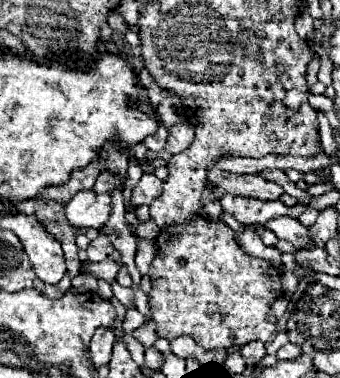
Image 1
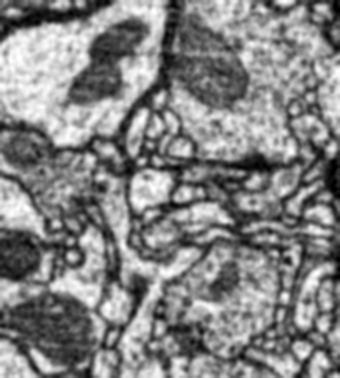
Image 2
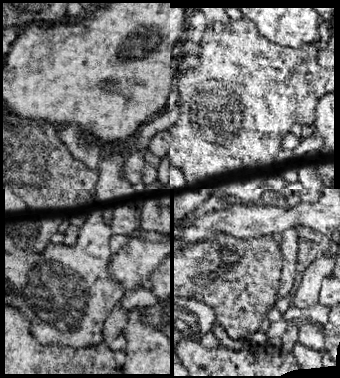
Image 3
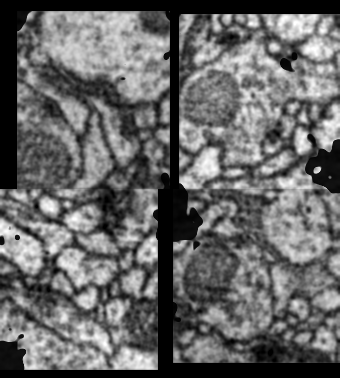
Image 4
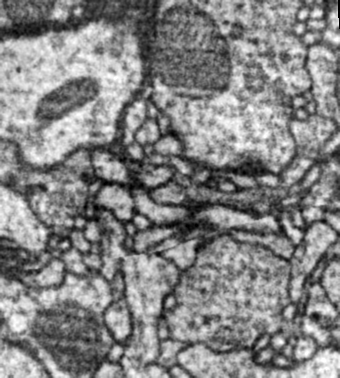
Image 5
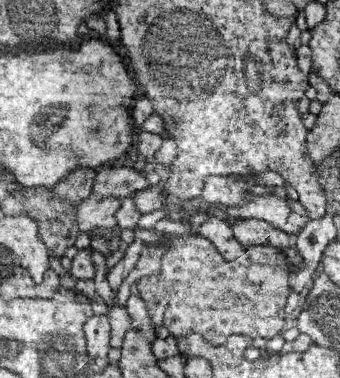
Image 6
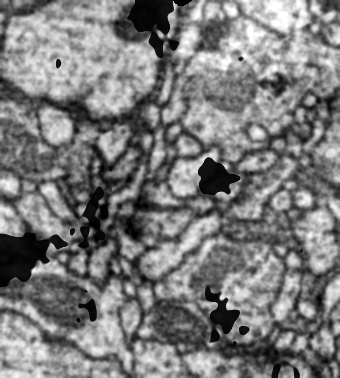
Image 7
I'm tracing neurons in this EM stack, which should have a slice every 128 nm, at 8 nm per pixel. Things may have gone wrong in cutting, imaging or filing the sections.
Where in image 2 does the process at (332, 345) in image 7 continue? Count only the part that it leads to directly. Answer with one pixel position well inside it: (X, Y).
(302, 348)

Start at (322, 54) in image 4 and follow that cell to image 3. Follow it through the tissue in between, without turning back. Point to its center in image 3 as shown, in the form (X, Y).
(328, 59)

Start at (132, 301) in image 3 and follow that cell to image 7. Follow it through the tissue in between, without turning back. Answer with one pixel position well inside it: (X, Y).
(147, 300)

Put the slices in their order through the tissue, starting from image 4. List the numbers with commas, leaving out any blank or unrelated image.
4, 7, 3, 2, 5, 6, 1

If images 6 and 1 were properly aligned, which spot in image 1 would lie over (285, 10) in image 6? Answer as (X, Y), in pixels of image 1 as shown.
(295, 2)

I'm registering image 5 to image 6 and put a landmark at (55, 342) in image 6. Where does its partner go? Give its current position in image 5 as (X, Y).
(75, 333)

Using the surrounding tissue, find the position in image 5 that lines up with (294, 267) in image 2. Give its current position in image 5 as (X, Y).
(304, 266)

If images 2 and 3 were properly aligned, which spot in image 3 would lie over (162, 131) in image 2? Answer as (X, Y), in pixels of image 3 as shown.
(167, 153)

